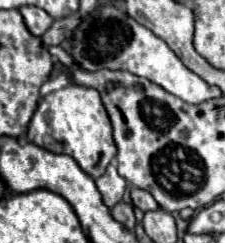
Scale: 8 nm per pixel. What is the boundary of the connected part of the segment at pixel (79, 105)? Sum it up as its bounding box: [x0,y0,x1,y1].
[27,84,117,178]

